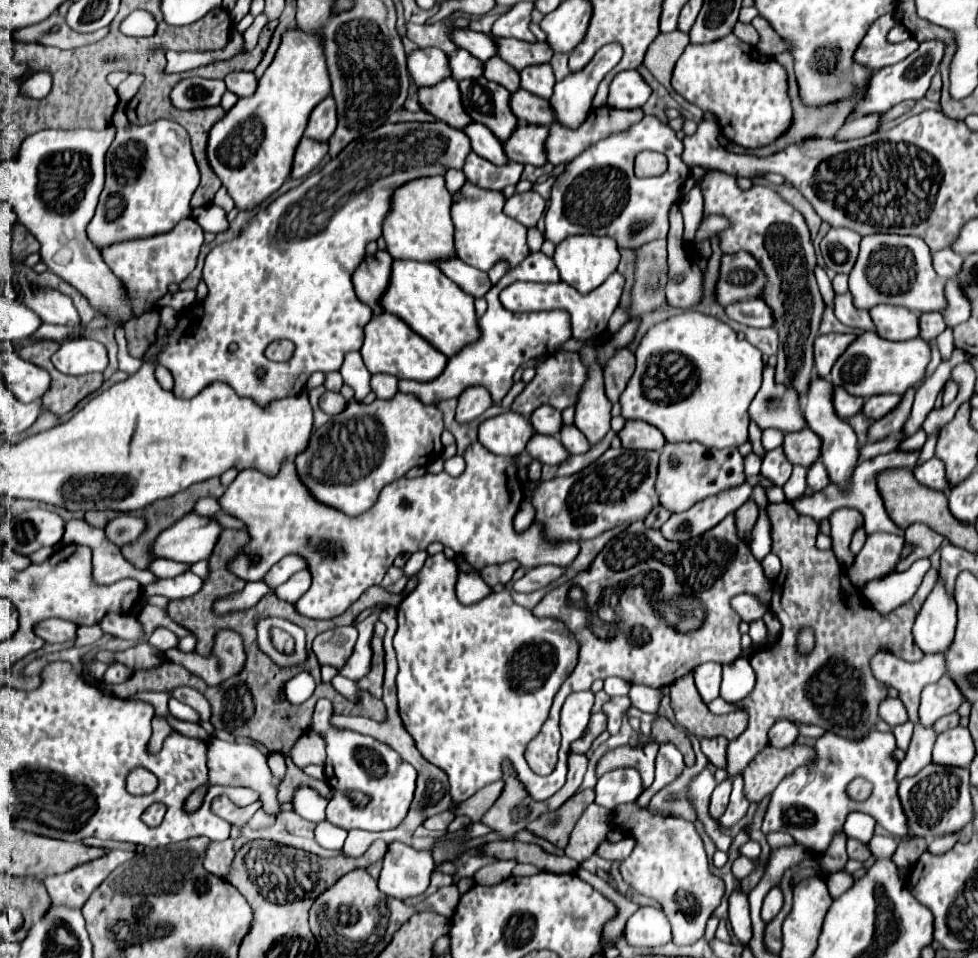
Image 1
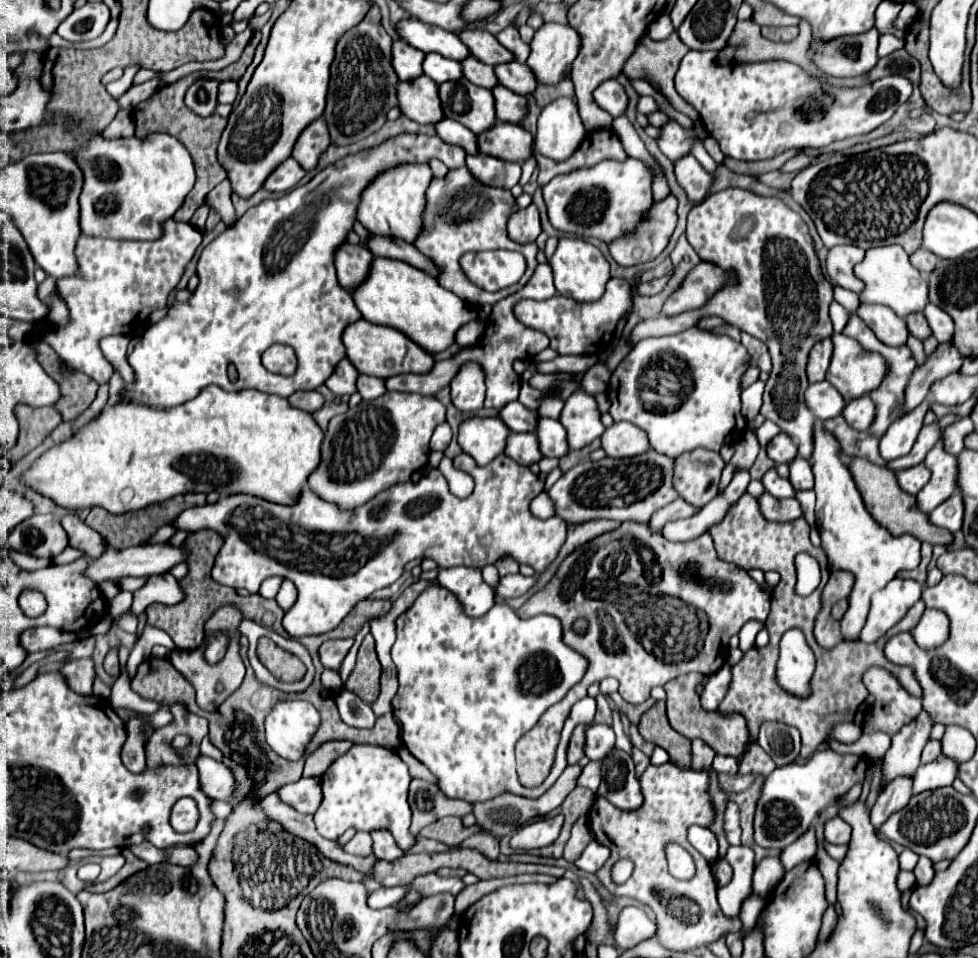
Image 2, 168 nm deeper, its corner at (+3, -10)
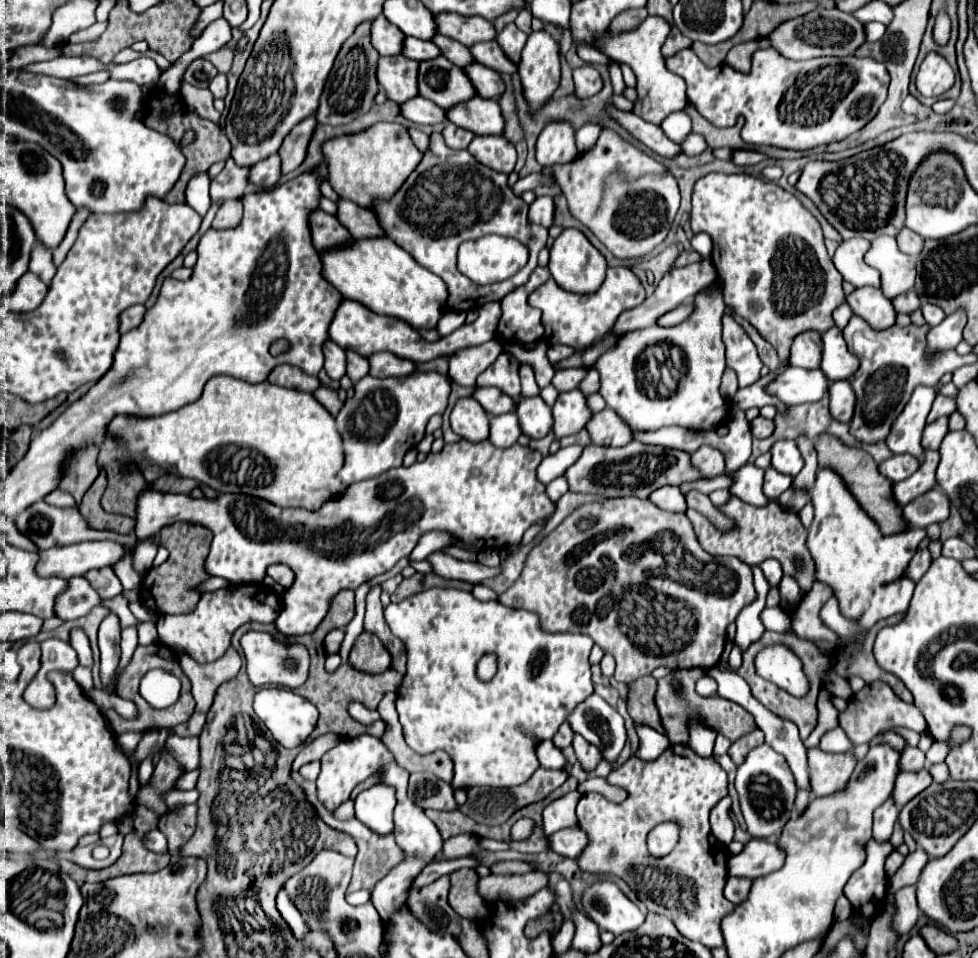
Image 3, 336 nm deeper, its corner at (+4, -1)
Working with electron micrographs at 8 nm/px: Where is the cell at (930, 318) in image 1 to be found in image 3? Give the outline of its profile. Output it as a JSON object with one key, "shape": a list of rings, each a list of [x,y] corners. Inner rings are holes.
{"shape":[[[913,290],[895,296],[891,302],[893,302],[895,312],[903,312],[903,314],[911,314],[913,310],[919,308],[919,300],[917,300],[917,294]]]}

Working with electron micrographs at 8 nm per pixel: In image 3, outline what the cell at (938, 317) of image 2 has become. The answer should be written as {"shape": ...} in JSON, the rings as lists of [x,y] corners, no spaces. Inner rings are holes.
{"shape":[[[923,304],[923,316],[925,316],[925,322],[929,326],[937,326],[943,318],[945,318],[945,312],[941,308],[937,308],[935,304]]]}

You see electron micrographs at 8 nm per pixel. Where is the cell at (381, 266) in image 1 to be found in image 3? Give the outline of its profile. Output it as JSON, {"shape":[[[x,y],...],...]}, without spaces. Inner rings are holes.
{"shape":[[[313,210],[309,214],[309,228],[311,228],[311,240],[317,252],[329,250],[333,246],[341,246],[351,240],[345,226],[339,224],[339,220],[323,210]]]}

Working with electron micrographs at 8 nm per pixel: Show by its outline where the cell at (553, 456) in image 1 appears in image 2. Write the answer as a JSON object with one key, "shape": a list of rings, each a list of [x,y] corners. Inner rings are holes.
{"shape":[[[510,433],[510,441],[506,443],[506,455],[512,457],[518,465],[532,465],[542,459],[538,449],[538,437],[534,433]]]}

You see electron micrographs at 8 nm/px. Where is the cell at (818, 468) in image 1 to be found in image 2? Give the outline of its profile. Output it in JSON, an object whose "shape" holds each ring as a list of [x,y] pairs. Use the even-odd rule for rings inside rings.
{"shape":[[[796,457],[790,463],[790,483],[796,491],[800,489],[814,489],[814,473],[808,459]]]}

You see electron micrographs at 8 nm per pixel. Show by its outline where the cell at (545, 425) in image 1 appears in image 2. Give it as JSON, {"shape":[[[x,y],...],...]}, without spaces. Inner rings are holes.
{"shape":[[[512,401],[500,411],[500,419],[514,433],[534,433],[538,427],[538,417],[538,411],[526,409],[520,401]]]}

